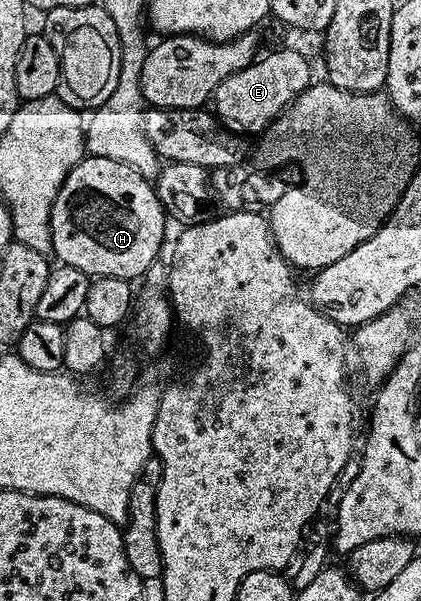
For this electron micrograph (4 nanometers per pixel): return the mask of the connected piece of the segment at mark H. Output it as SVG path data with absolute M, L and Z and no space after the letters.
M89 154L87 157L83 158L80 163L70 169L63 185L58 188L57 195L54 197L49 221L50 233L52 234L51 254L53 256L57 255L57 257L60 258L58 260L61 264L81 270L82 273L89 277L101 275L102 277L122 277L129 281L136 281L139 275L144 275L151 269L152 262L160 255L160 246L164 243L164 223L166 224L166 216L156 196L155 186L153 186L147 178L141 176L134 168L128 164L124 164L122 161Z

